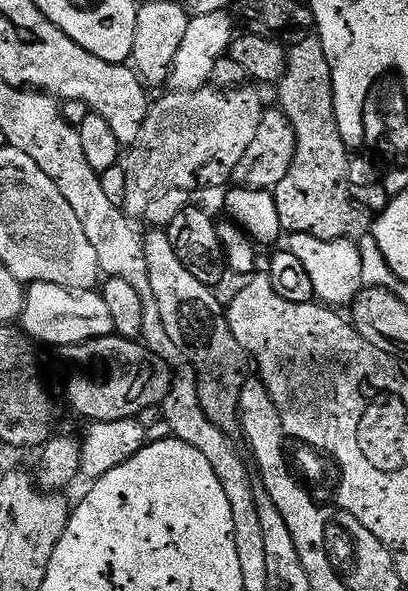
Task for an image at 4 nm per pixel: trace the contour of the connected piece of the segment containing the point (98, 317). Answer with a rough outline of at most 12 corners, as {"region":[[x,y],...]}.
{"region":[[32,282],[19,318],[52,347],[113,333],[100,292]]}

